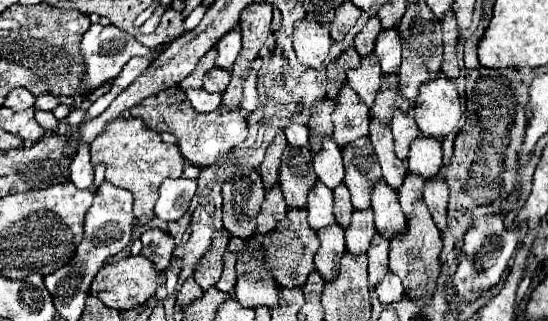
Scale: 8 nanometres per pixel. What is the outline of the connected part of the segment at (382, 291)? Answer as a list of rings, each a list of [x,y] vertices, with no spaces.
[[[389,272],[385,276],[385,280],[381,280],[381,284],[377,284],[377,296],[379,296],[381,304],[399,302],[403,298],[403,284],[401,284],[399,276]]]

